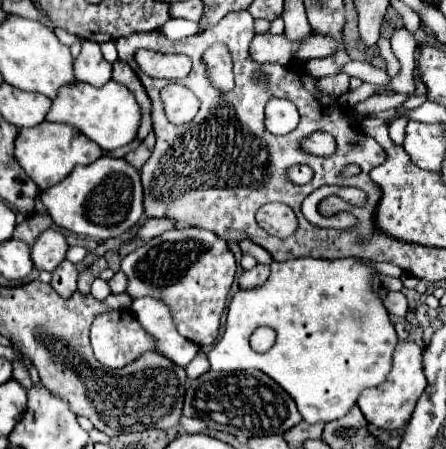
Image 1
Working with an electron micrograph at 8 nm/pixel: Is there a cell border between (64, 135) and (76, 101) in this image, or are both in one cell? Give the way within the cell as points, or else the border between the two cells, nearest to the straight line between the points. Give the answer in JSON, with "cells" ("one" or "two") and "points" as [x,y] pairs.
{"cells":"two","points":[[45,119],[50,122],[66,123],[73,126],[92,142],[100,146],[106,154]]}

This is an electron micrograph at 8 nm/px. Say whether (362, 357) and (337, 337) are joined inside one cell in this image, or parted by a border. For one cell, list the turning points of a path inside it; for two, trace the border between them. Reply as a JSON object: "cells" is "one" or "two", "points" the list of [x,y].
{"cells":"one","points":[[352,346]]}

